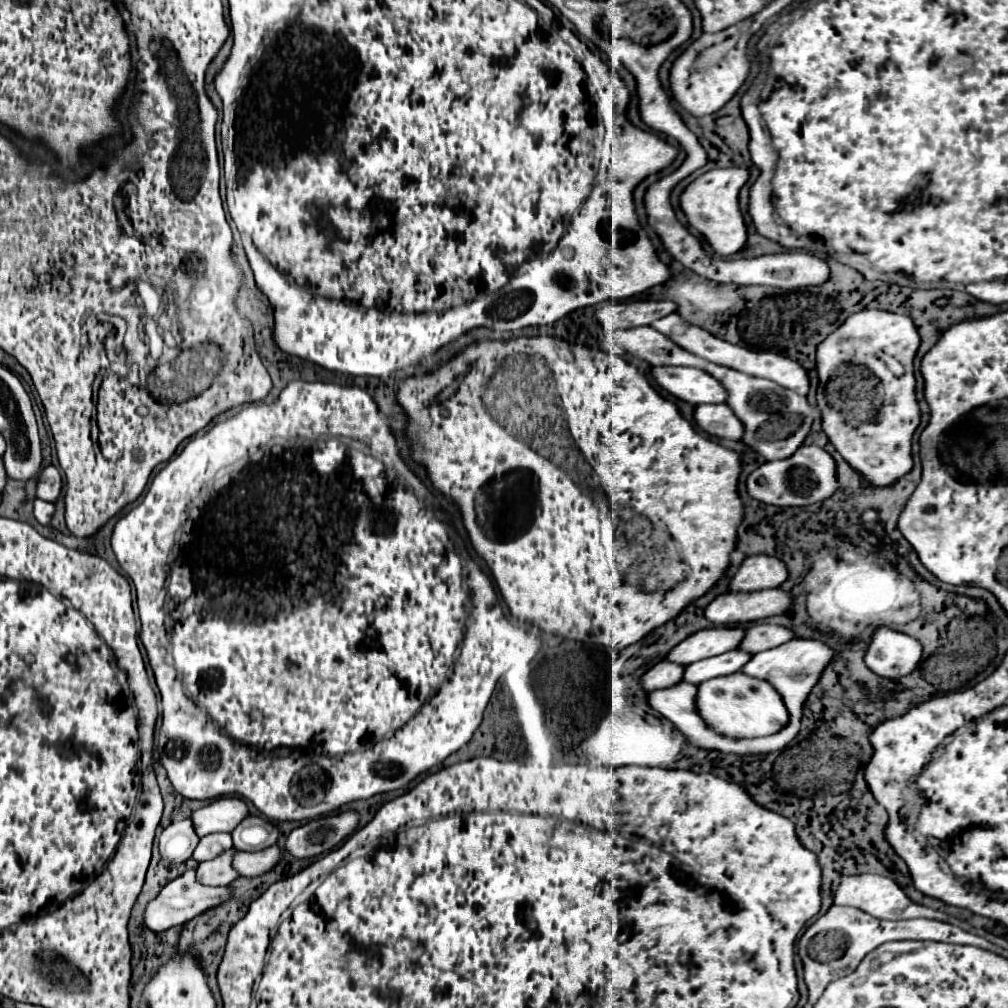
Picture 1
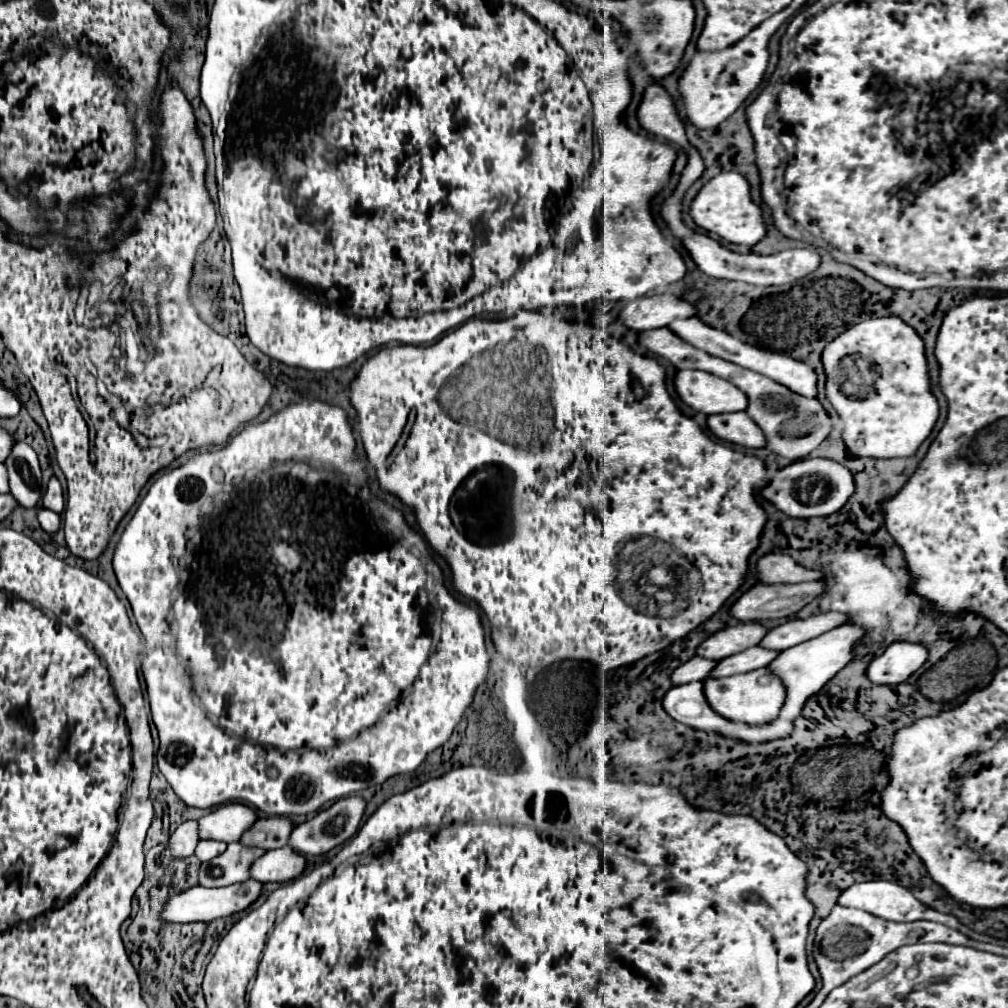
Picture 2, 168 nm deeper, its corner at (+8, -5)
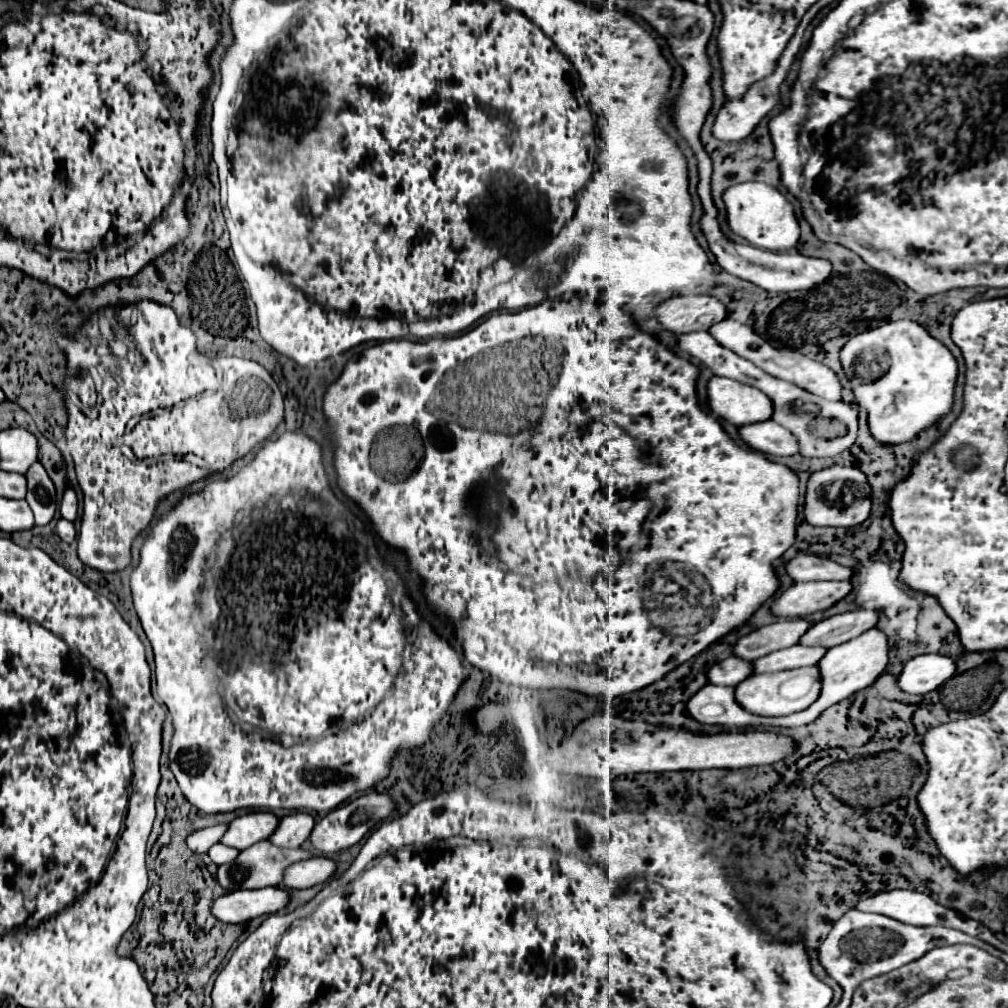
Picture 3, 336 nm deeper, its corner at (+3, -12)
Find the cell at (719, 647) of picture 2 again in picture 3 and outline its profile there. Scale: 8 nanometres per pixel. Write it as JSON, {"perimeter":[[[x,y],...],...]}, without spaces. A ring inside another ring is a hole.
{"perimeter":[[[785,618],[777,620],[769,626],[757,628],[751,634],[743,636],[735,644],[735,656],[755,660],[761,656],[767,656],[775,650],[795,646],[799,638],[813,626],[811,620],[807,618]]]}

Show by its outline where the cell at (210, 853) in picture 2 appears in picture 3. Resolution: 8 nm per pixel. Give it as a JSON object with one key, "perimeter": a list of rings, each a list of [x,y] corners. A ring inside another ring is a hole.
{"perimeter":[[[215,844],[215,846],[209,848],[209,856],[215,864],[227,864],[227,862],[233,862],[239,856],[239,850],[225,846],[225,844]]]}

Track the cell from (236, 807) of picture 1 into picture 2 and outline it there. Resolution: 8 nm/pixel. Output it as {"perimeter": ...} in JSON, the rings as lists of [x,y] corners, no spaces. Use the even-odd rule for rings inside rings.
{"perimeter":[[[224,803],[198,819],[200,839],[232,843],[256,821],[256,813],[242,803]]]}

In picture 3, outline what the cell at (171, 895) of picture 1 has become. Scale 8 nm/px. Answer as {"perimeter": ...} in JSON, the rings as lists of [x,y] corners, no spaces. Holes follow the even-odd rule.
{"perimeter":[[[283,888],[235,890],[213,902],[213,914],[227,924],[249,922],[263,914],[283,910],[291,902],[291,894]]]}

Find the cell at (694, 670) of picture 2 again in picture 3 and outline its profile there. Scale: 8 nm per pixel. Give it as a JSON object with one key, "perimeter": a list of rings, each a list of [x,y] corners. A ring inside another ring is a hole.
{"perimeter":[[[731,656],[719,664],[715,664],[709,670],[709,682],[711,684],[719,684],[719,686],[737,686],[739,682],[743,682],[745,678],[749,678],[753,674],[753,662]]]}

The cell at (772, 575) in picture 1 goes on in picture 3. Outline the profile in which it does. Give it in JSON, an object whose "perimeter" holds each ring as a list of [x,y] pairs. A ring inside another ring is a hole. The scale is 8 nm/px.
{"perimeter":[[[801,554],[787,564],[787,572],[795,582],[809,580],[849,580],[853,576],[851,568],[833,562],[829,556]]]}

